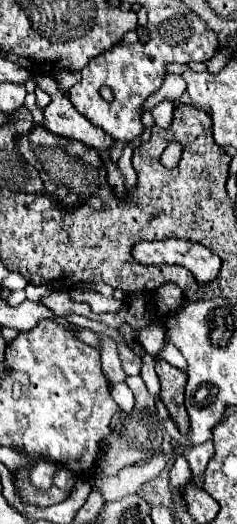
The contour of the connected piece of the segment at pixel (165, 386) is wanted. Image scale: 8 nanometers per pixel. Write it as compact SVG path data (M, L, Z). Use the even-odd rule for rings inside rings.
M155 359L155 371L159 375L161 381L161 401L165 403L165 407L171 413L171 419L175 421L179 431L187 431L189 425L189 417L183 405L183 391L185 391L185 383L187 383L187 375L185 371L169 365L163 359Z

